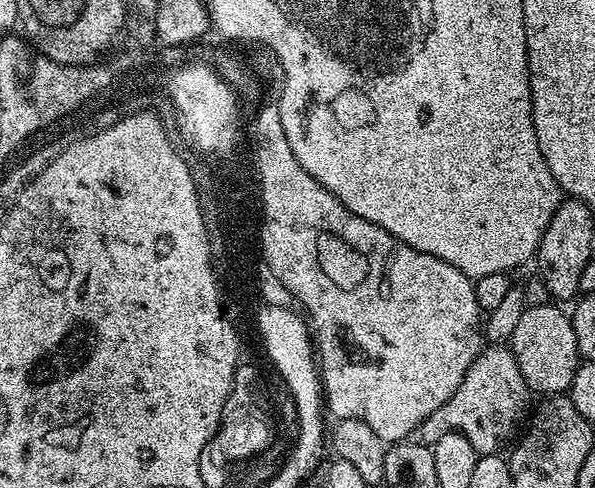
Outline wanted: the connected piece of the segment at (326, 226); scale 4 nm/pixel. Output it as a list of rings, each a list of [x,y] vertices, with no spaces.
[[[262,106],[256,115],[253,127],[253,139],[251,135],[251,152],[255,155],[260,172],[263,173],[263,186],[265,186],[265,251],[269,251],[269,263],[273,266],[273,271],[277,271],[279,281],[285,282],[287,289],[295,292],[295,297],[299,297],[305,306],[304,314],[311,324],[311,335],[315,340],[315,351],[319,356],[319,374],[323,384],[323,399],[327,404],[327,411],[337,419],[358,418],[365,421],[385,440],[388,435],[397,435],[402,441],[408,440],[409,435],[418,430],[439,405],[443,405],[453,396],[455,389],[463,381],[467,369],[475,361],[475,357],[483,350],[483,312],[479,301],[475,297],[473,288],[474,280],[468,279],[455,265],[435,257],[431,253],[423,253],[403,241],[399,241],[387,229],[351,213],[341,202],[334,197],[325,186],[299,161],[295,161],[295,153],[291,153],[291,145],[287,141],[287,133],[283,133],[281,124],[280,106]]]

